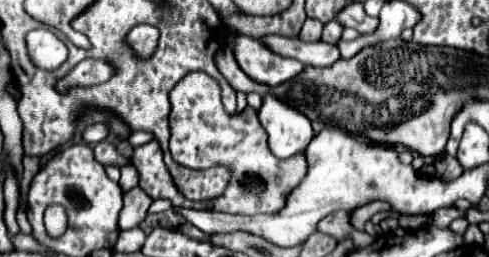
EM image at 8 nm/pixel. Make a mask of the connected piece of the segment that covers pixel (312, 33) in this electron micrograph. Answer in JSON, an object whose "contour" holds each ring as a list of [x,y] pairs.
{"contour":[[[307,18],[307,20],[303,22],[299,40],[303,40],[303,42],[315,42],[315,40],[321,38],[321,32],[323,32],[323,22],[317,22],[317,20],[313,20],[313,18]]]}

